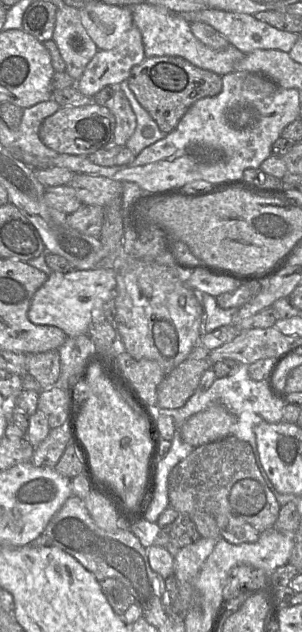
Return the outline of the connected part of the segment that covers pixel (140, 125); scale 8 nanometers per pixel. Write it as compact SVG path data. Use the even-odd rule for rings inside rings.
M127 79L122 81L118 87L125 93L136 115L136 129L125 145L136 157L144 148L163 139L167 134L159 129L154 119L137 101Z

